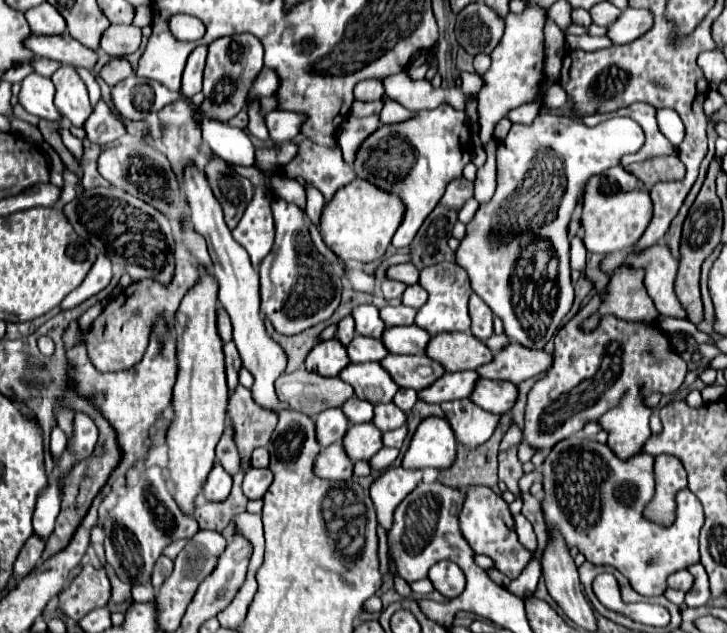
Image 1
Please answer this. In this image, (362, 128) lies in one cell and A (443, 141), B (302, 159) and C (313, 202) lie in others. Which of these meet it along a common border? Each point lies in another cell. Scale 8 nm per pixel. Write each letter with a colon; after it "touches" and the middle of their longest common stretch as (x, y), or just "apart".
A: touches (361, 143)
B: touches (342, 155)
C: apart

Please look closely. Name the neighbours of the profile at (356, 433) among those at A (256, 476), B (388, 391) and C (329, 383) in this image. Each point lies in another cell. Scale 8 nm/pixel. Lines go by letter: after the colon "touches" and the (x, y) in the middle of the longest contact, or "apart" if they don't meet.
A: apart
B: apart
C: apart

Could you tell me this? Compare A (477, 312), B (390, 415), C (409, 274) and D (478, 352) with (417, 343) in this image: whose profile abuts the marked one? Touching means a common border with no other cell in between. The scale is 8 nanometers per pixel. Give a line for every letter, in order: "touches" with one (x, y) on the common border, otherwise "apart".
A: apart
B: apart
C: apart
D: touches (426, 345)

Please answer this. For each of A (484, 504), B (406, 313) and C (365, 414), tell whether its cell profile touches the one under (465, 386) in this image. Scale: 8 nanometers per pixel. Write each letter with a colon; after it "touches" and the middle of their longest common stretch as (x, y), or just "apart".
A: apart
B: apart
C: apart

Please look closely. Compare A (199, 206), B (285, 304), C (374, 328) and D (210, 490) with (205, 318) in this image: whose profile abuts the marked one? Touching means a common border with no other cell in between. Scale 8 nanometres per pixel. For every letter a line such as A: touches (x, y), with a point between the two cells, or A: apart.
A: touches (217, 285)
B: apart
C: apart
D: touches (207, 476)

